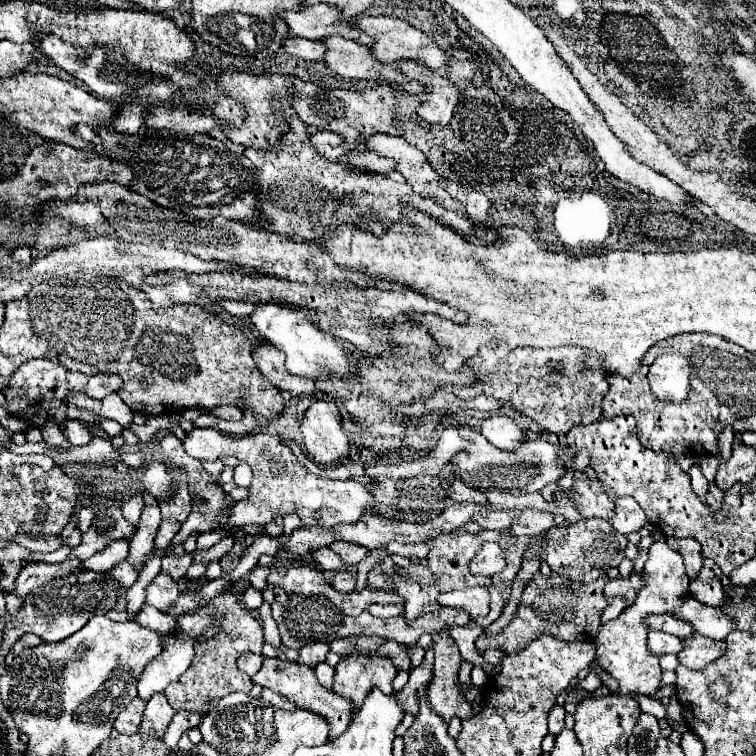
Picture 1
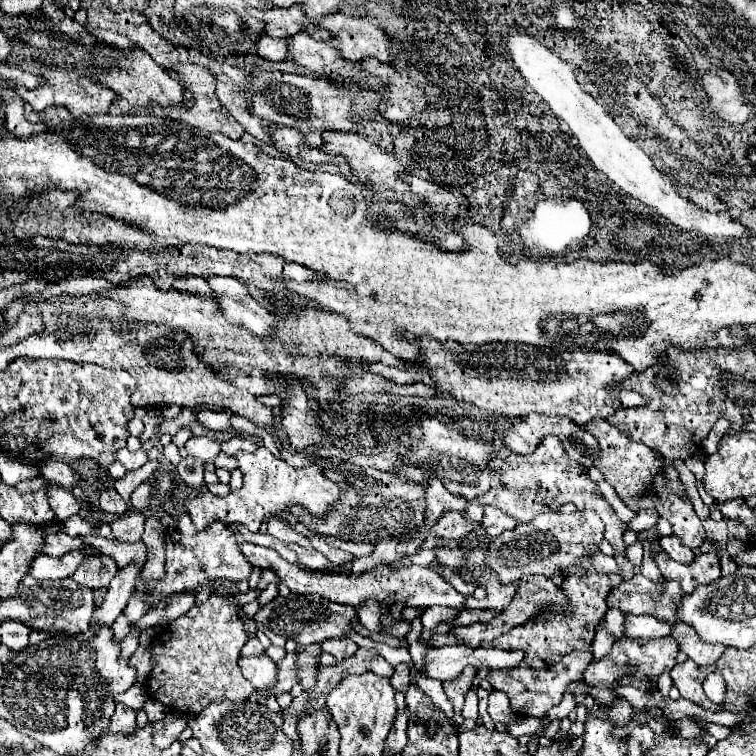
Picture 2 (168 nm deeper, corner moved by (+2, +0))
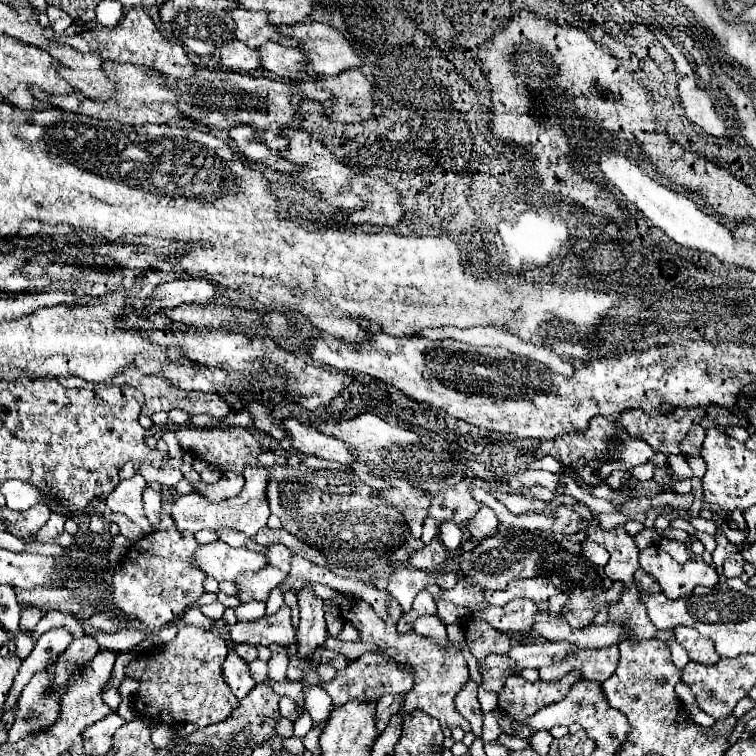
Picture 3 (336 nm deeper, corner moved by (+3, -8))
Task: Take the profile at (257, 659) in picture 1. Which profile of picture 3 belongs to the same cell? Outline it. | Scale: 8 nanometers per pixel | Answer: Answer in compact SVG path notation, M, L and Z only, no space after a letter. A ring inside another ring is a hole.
M236 644L234 650L236 650L236 654L238 654L242 660L246 660L246 662L252 662L252 660L258 658L258 656L256 656L256 646L252 646L252 644Z

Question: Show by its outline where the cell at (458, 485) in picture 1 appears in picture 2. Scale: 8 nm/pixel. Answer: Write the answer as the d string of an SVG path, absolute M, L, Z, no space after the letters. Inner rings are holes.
M431 478L427 484L427 492L425 492L425 500L427 500L427 508L425 508L425 526L433 526L445 512L451 510L463 510L467 508L467 498L459 496L459 494L451 494L441 482L439 478Z

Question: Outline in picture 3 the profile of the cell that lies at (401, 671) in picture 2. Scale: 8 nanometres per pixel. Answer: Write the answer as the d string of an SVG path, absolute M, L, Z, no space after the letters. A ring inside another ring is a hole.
M386 694L386 696L382 696L382 698L376 702L376 728L380 728L380 734L382 734L384 728L388 726L390 718L398 712L400 704L402 704L402 694L398 694L398 696Z

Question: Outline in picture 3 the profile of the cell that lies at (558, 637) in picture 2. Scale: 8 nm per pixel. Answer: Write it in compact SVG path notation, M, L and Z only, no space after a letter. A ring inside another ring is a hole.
M600 648L600 650L580 650L578 654L570 654L566 660L540 668L540 680L552 682L560 680L570 672L578 672L582 680L598 680L604 682L614 674L618 664L618 648Z

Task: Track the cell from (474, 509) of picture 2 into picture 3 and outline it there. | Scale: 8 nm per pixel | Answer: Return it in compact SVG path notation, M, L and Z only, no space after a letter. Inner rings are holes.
M430 516L424 520L424 524L422 524L422 542L428 544L438 534L438 524L440 522L434 520L434 518L430 518Z

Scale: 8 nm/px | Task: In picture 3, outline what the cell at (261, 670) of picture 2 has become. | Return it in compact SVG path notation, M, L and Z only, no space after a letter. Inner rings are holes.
M232 648L224 660L222 672L224 672L224 682L228 684L228 688L234 692L234 696L238 700L242 700L256 686L256 682L248 674L246 662L240 660L240 656L236 656L236 652Z

